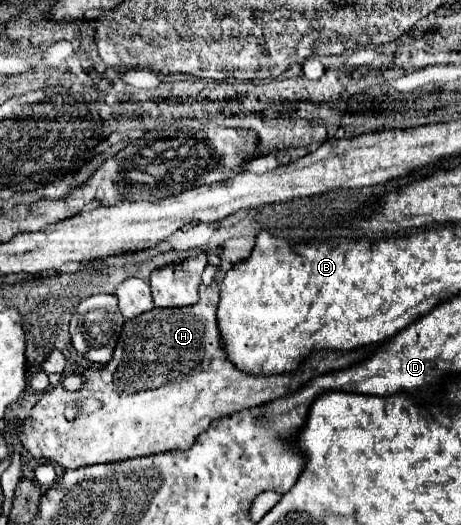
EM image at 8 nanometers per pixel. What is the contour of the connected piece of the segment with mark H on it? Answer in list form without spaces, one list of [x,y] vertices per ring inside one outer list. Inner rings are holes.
[[[211,283],[209,287],[201,285],[199,295],[201,295],[199,303],[191,307],[175,307],[175,309],[155,307],[127,321],[117,341],[113,359],[101,369],[95,369],[95,367],[87,369],[83,373],[87,383],[83,385],[81,391],[69,393],[61,385],[45,391],[39,403],[31,409],[29,417],[19,427],[19,437],[21,437],[23,447],[35,459],[47,459],[65,469],[79,469],[79,467],[87,467],[95,463],[113,463],[121,459],[173,451],[173,449],[189,449],[193,441],[197,439],[197,435],[203,433],[207,425],[211,425],[211,421],[225,417],[239,409],[249,409],[249,407],[257,407],[257,405],[275,401],[275,399],[287,397],[295,393],[295,389],[301,389],[303,385],[307,385],[307,381],[311,381],[313,377],[343,369],[367,357],[367,349],[357,349],[357,351],[347,351],[347,353],[317,351],[295,373],[283,373],[283,375],[271,375],[271,377],[247,375],[227,361],[227,357],[223,355],[221,343],[219,343],[219,327],[215,319],[219,287],[215,283]],[[81,397],[95,397],[103,401],[103,407],[95,413],[79,415],[75,421],[67,421],[63,415],[67,403],[81,399]]]

